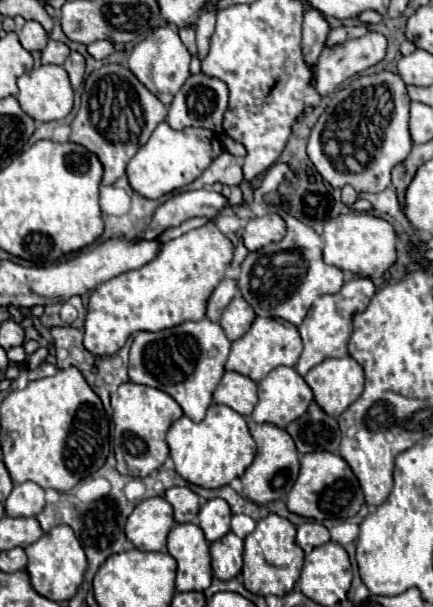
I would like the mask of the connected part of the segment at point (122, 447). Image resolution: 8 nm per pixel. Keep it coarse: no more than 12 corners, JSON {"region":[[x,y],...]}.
{"region":[[126,382],[112,396],[116,456],[140,478],[168,458],[182,408]]}

